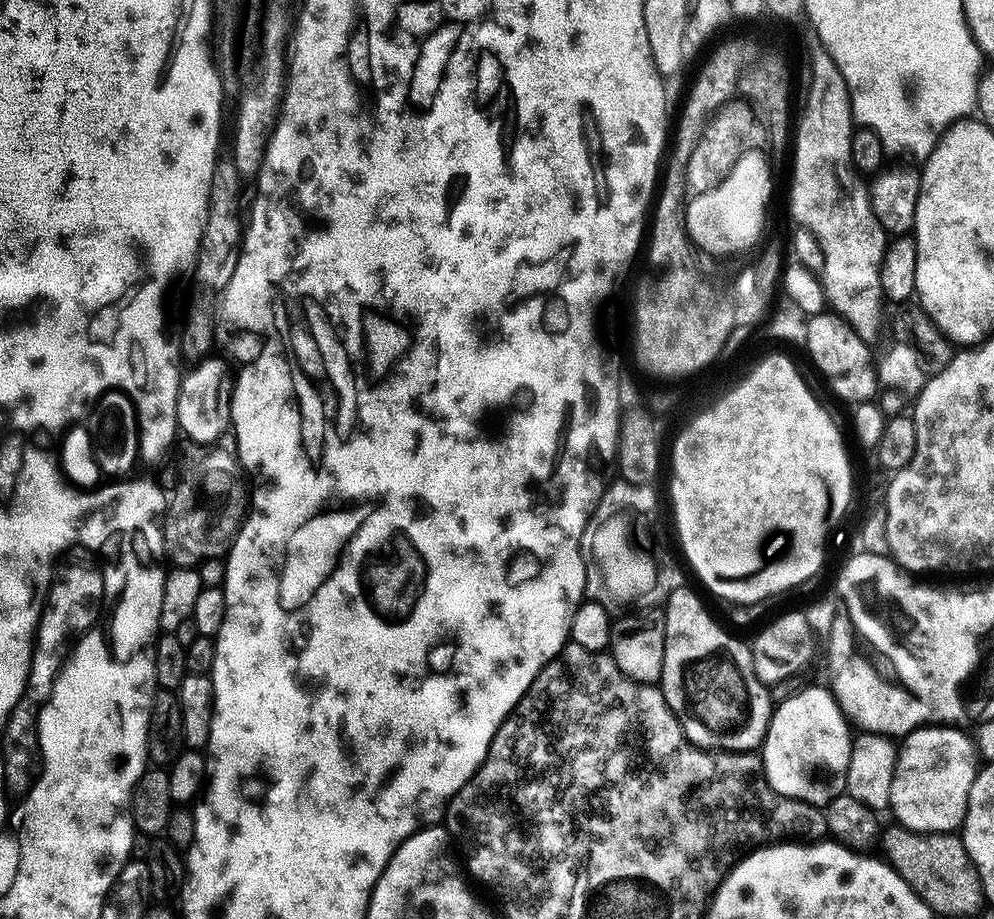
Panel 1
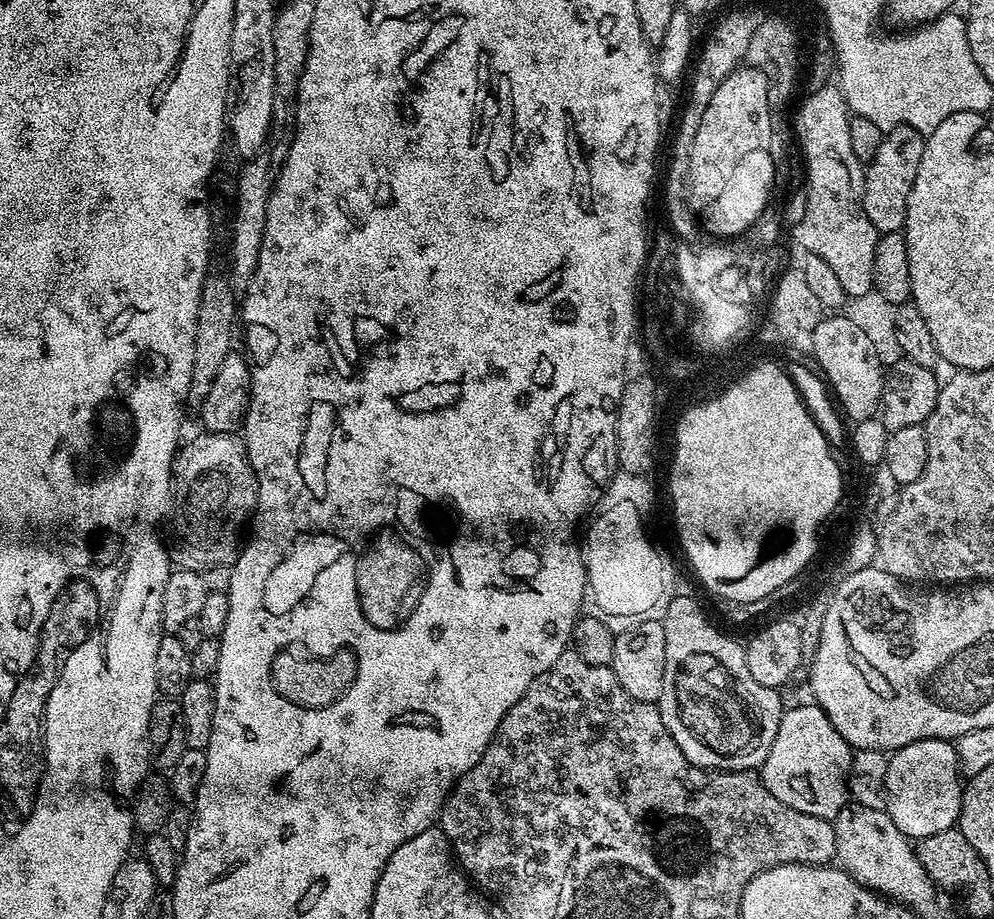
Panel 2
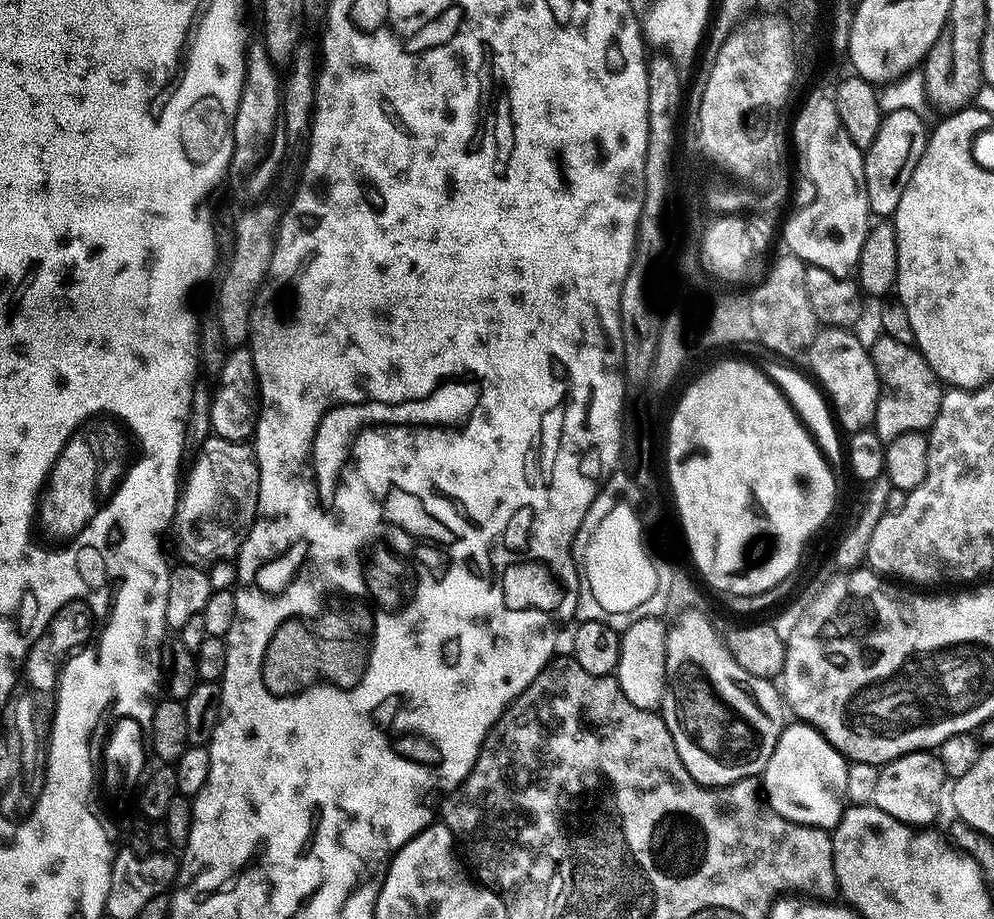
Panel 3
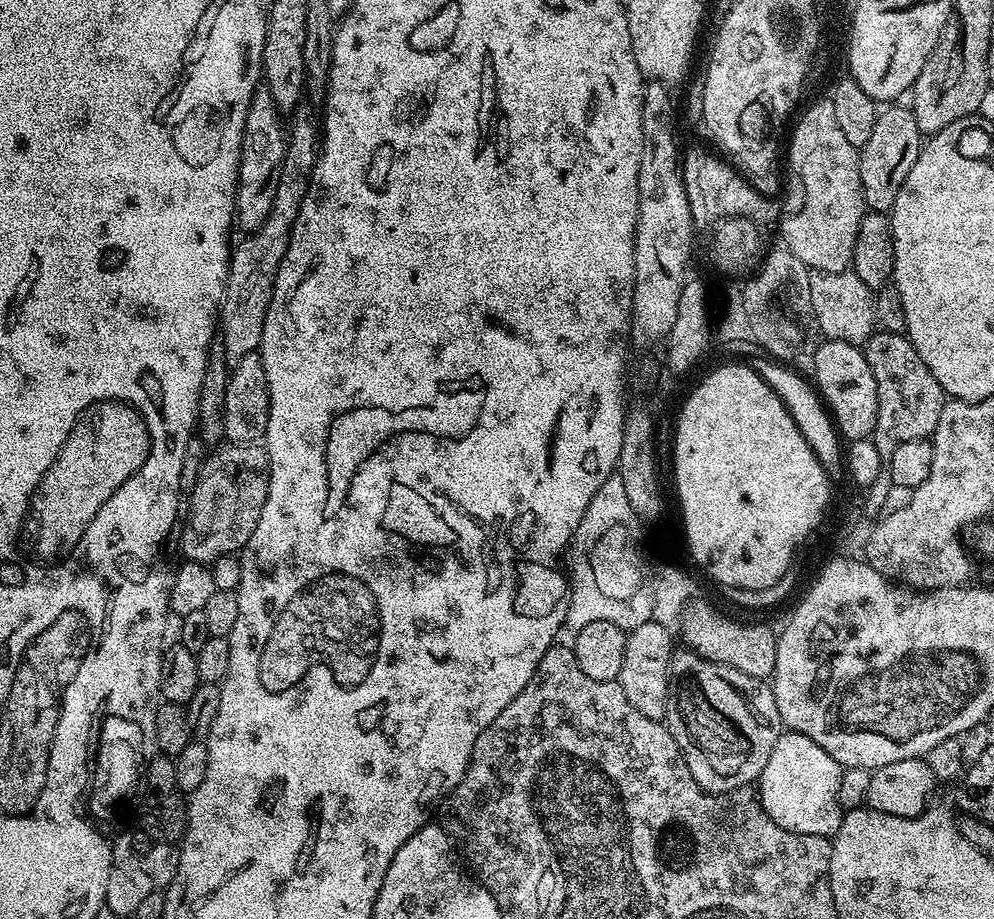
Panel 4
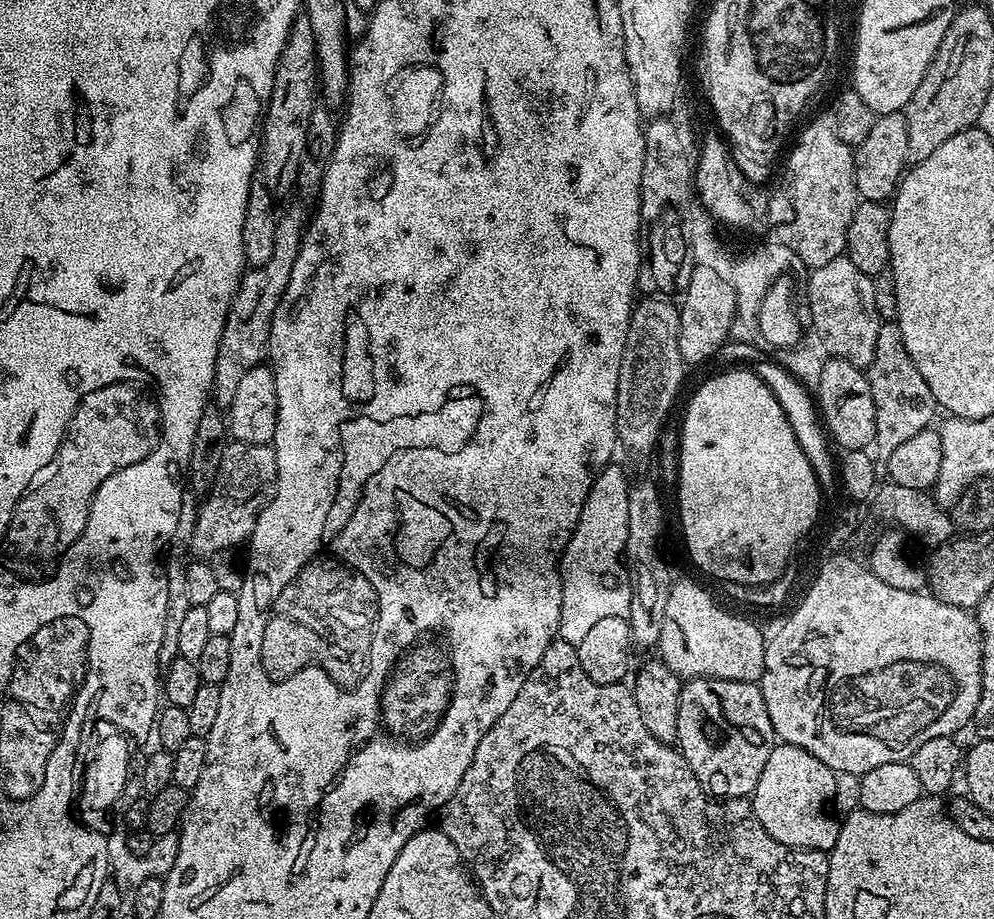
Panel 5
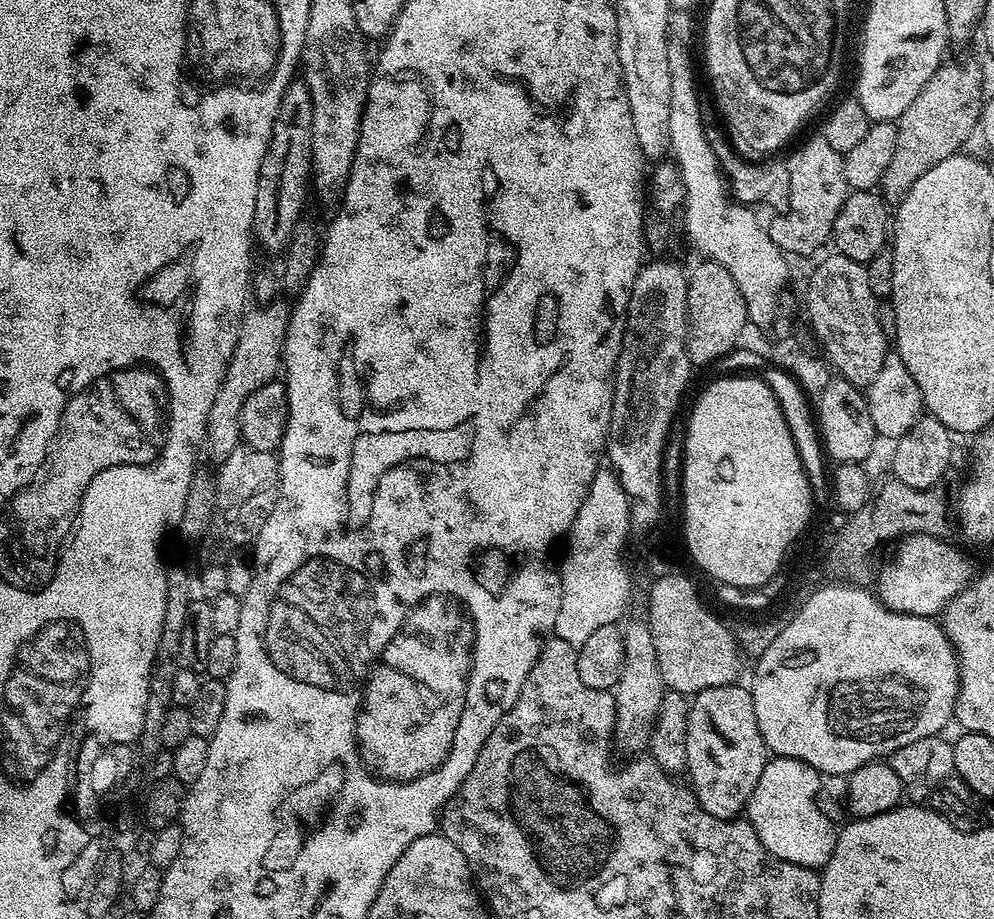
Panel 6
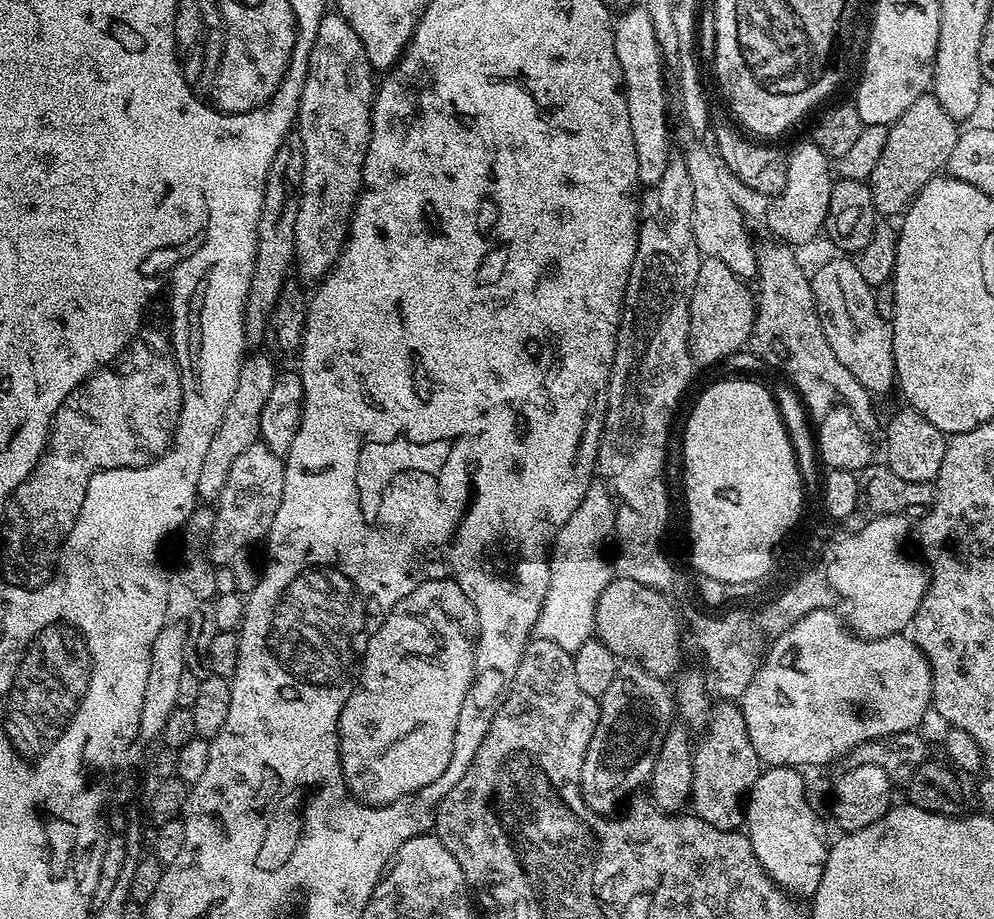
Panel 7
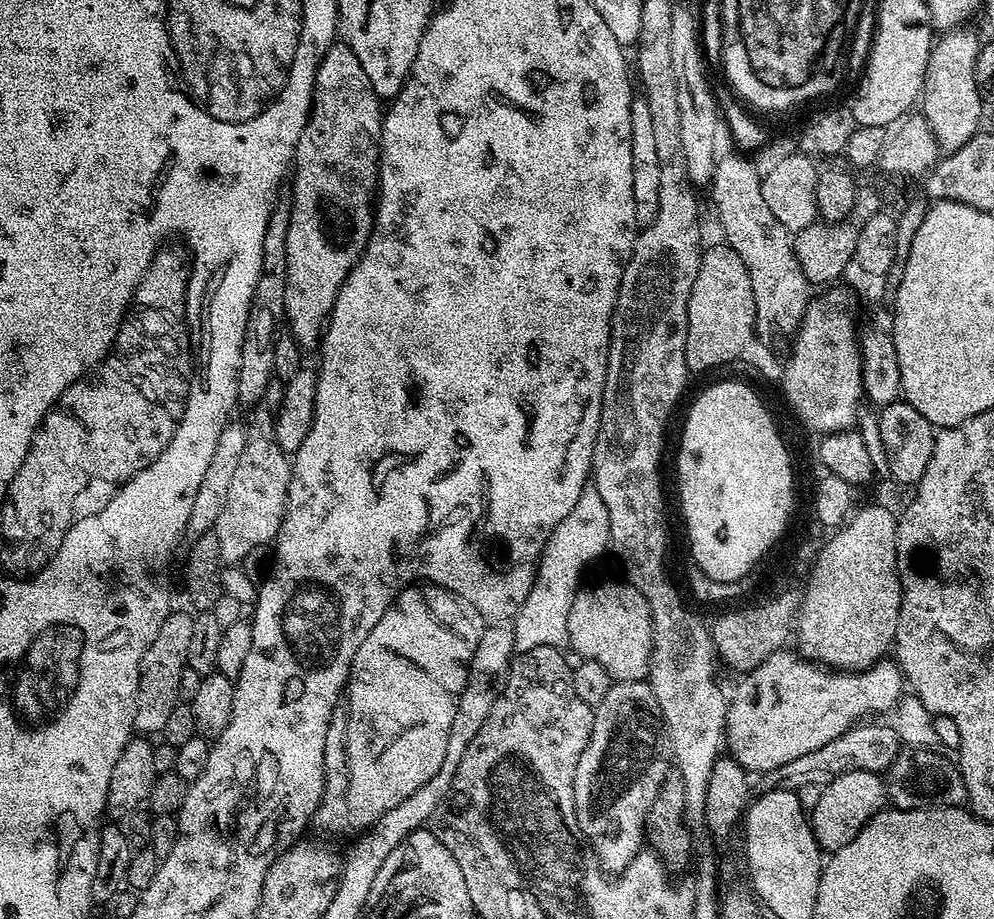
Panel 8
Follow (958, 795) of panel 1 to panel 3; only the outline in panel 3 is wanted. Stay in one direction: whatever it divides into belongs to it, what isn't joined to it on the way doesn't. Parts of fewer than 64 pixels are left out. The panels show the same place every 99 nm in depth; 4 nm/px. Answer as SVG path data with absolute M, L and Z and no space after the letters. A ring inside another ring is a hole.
M935 751L911 752L880 768L872 803L878 810L913 826L932 826L940 812L940 799L946 796L944 766Z

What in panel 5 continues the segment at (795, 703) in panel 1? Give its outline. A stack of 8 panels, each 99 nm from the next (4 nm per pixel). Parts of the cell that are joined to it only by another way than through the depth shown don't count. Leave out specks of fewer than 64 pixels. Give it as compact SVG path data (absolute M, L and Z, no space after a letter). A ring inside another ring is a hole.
M777 743L766 766L762 766L762 778L758 778L758 786L750 797L762 830L782 842L782 846L831 852L840 833L837 817L828 809L835 777L836 773L818 762L814 754L793 744Z

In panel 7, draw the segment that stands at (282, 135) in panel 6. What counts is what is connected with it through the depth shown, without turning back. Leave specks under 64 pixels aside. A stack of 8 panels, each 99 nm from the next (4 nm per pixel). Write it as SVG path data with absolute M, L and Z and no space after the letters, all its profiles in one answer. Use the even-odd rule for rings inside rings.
M290 134L282 142L274 162L270 162L270 174L266 174L266 190L262 198L262 214L258 214L258 234L254 254L254 274L250 278L250 290L244 307L244 338L249 345L260 344L264 331L269 331L272 311L284 284L289 281L296 259L294 246L294 222L298 218L300 187L304 173L304 155L299 135Z

